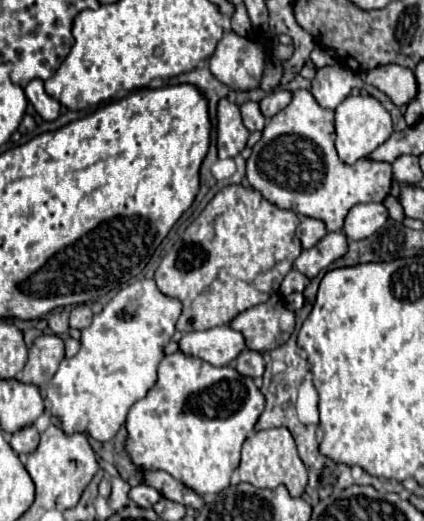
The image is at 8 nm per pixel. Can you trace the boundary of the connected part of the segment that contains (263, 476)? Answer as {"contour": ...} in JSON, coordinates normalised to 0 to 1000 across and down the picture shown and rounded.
{"contour":[[[672,820],[592,831],[573,850],[568,889],[564,889],[559,904],[564,904],[564,916],[573,927],[592,927],[601,935],[649,939],[653,931],[672,931],[686,954],[710,954],[719,946],[724,900],[700,873],[700,854],[696,854],[691,835]]]}

